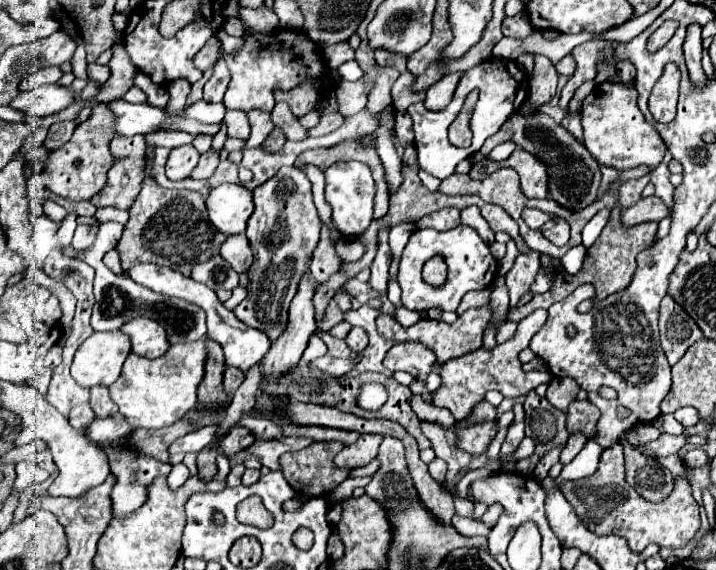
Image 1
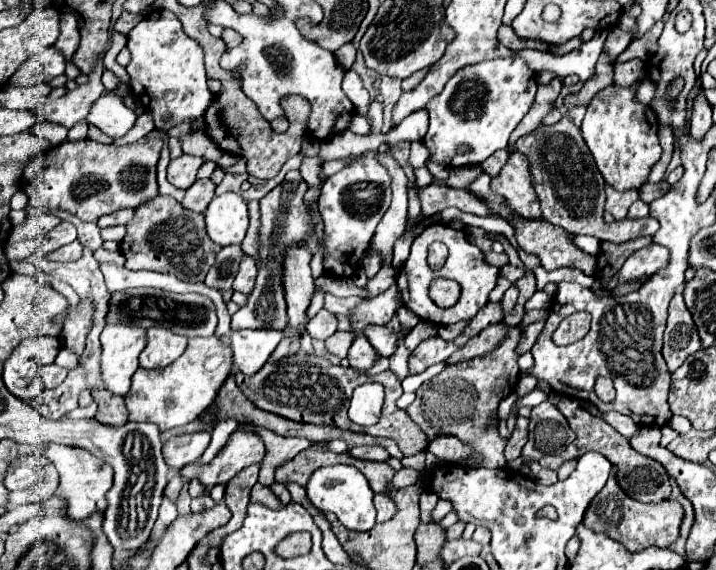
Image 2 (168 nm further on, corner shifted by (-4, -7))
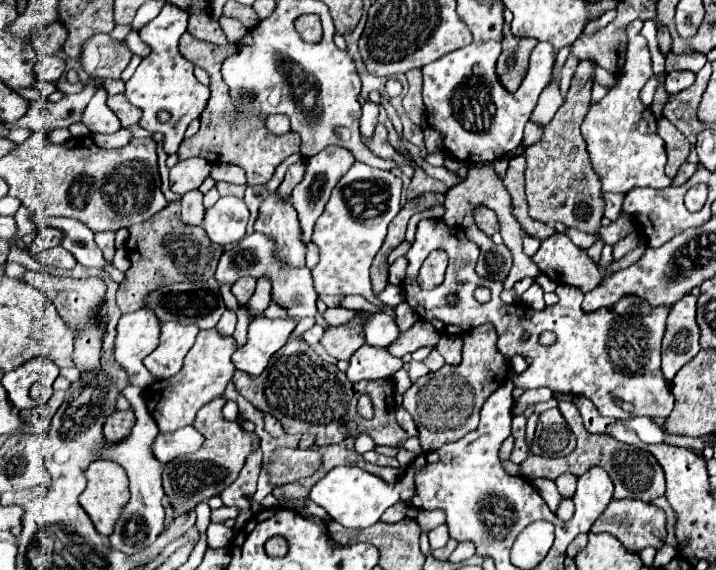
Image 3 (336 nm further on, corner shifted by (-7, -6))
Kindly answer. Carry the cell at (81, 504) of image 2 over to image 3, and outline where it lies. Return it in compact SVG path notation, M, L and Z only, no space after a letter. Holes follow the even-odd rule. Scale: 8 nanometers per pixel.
M100 460L92 462L84 470L84 476L88 486L80 494L80 506L86 510L96 530L108 536L124 502L128 502L128 476L122 466L108 460L104 460L104 464L100 464Z

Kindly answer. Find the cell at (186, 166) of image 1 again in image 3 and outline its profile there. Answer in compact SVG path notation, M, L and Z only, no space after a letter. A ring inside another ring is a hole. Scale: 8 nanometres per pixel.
M200 156L180 160L174 168L170 168L170 188L180 196L190 190L196 190L210 174L210 168L212 164Z

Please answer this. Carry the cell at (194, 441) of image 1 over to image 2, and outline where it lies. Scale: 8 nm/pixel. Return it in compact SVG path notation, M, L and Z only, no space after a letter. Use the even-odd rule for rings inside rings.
M207 431L173 437L163 443L163 459L169 467L181 469L181 467L197 461L203 455L203 451L209 445L209 439L211 439L211 435Z

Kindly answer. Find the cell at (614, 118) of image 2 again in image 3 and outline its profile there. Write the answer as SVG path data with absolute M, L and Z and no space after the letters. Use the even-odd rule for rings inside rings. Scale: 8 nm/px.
M634 20L626 28L628 36L628 56L618 84L596 104L590 106L584 122L582 136L588 144L588 154L594 172L602 180L602 192L630 192L634 188L666 188L670 178L664 174L666 150L664 140L656 132L656 116L640 100L640 90L652 76L652 60L648 52L648 42L640 34L642 20Z

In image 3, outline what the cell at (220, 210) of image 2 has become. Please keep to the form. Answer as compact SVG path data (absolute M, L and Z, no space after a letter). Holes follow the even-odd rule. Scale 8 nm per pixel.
M224 196L206 210L202 226L212 242L220 246L238 244L246 236L248 216L248 206L240 198Z

